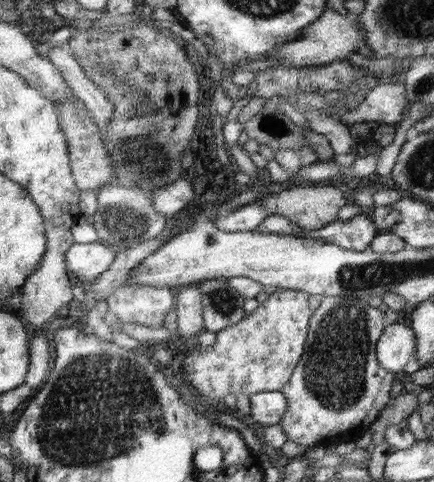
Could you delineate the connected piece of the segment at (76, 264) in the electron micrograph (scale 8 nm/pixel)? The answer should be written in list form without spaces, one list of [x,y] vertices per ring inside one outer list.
[[[74,243],[65,254],[69,270],[79,279],[93,280],[106,273],[116,261],[117,253],[104,243]]]

